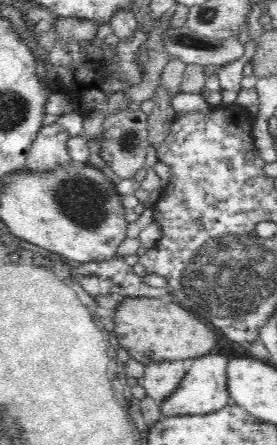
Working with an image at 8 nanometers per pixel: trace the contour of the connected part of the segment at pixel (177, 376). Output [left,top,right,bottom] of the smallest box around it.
[143,360,186,402]

